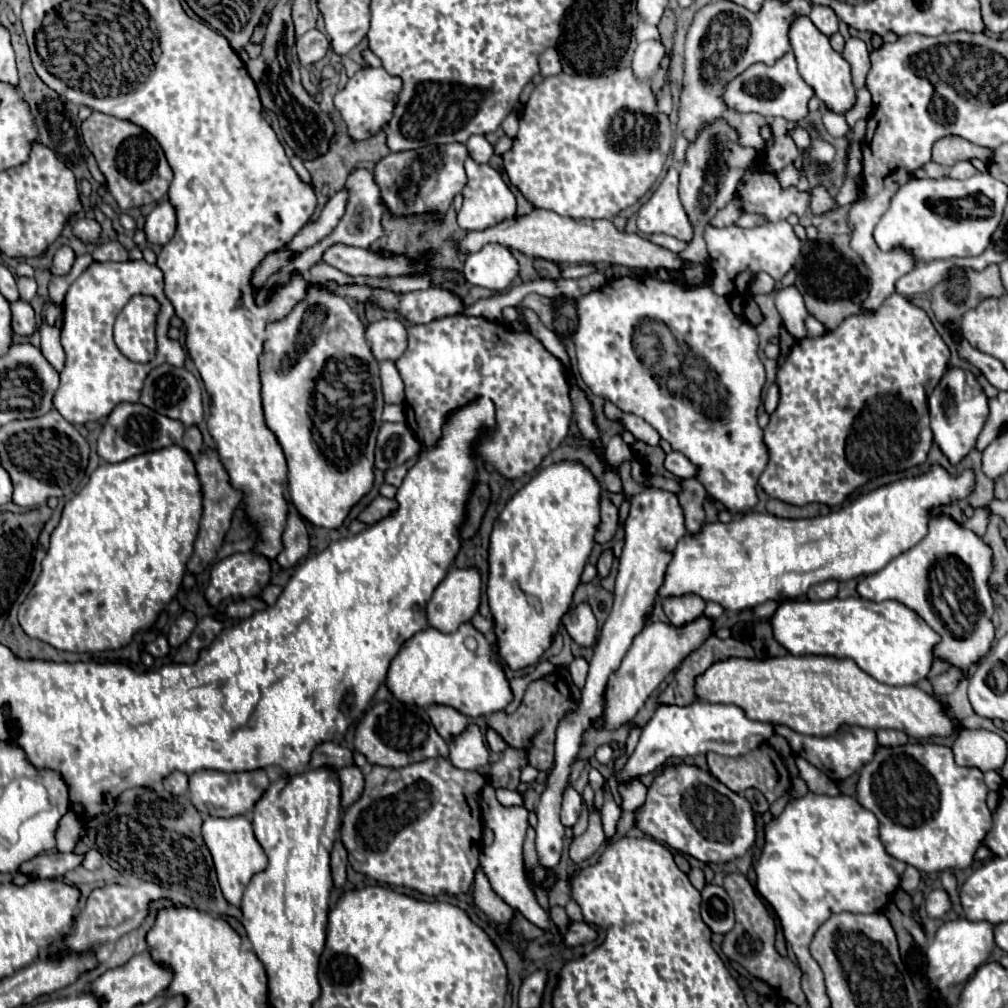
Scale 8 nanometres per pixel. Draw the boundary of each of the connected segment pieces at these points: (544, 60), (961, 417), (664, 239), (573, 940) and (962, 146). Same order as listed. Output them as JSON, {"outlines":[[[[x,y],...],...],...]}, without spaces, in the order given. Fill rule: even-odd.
{"outlines":[[[[546,49],[546,51],[540,55],[538,63],[540,63],[540,73],[542,73],[542,77],[558,75],[558,73],[562,71],[562,69],[560,69],[560,59],[558,59],[556,49]]],[[[952,367],[944,373],[940,383],[930,395],[930,421],[934,431],[934,443],[942,449],[942,453],[950,459],[950,463],[958,463],[964,455],[968,455],[976,439],[980,435],[980,427],[984,427],[988,419],[988,397],[972,371]]],[[[650,235],[648,239],[650,239],[652,243],[658,243],[658,245],[664,247],[664,249],[670,249],[670,251],[680,251],[680,249],[682,249],[680,241],[674,239],[674,237],[668,237],[668,235]]],[[[572,923],[564,935],[566,945],[582,945],[582,943],[590,943],[598,937],[596,929],[590,927],[588,923]]],[[[944,137],[936,141],[932,149],[932,161],[946,165],[946,167],[952,167],[956,161],[974,159],[974,157],[988,161],[992,157],[992,151],[988,147],[974,145],[962,137]]]]}

